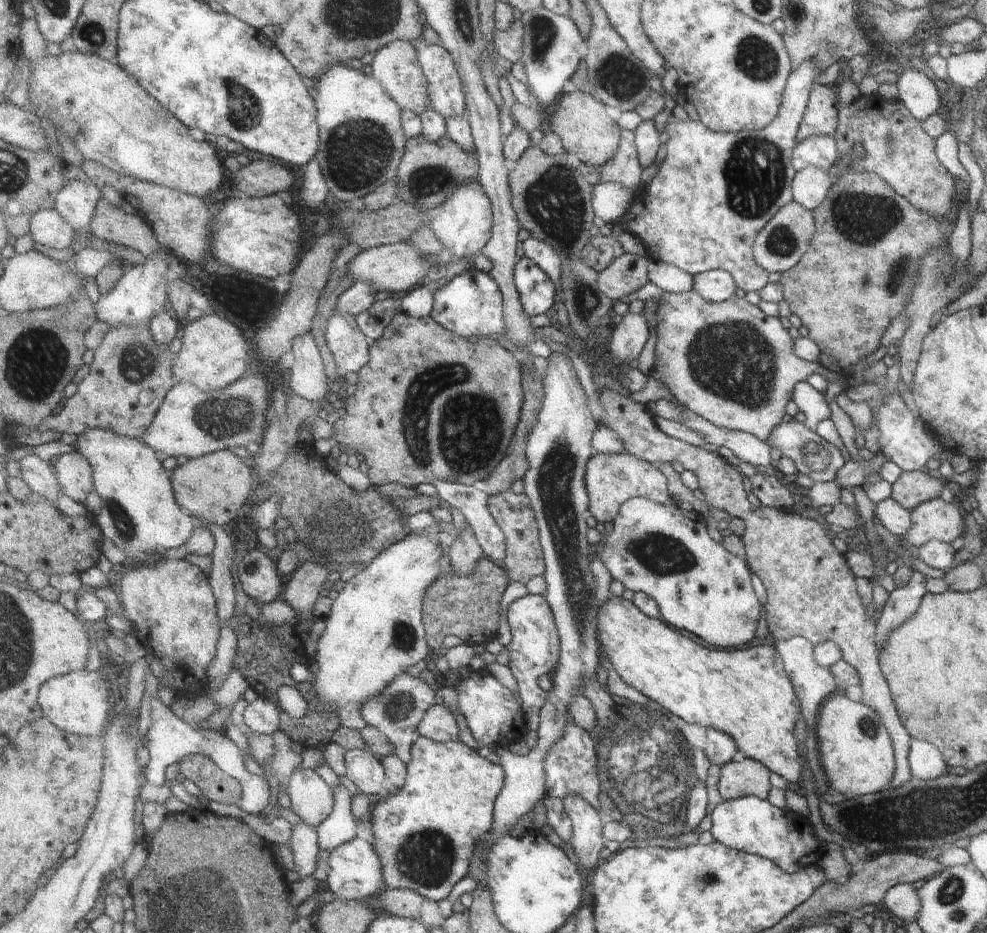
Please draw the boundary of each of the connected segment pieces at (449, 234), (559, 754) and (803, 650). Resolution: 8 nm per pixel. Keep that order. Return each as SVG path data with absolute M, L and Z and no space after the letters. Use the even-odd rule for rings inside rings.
M475 183L460 189L454 198L440 208L439 214L430 225L451 253L465 257L474 256L483 252L492 240L495 225L494 205L489 195L483 194L486 192L482 192L482 188Z
M576 721L567 729L566 738L563 739L547 758L546 772L548 795L566 798L569 794L578 793L584 795L602 814L604 805L601 799L604 791L601 775L601 762L596 739L590 731L584 730Z
M794 637L787 641L776 641L774 648L782 657L786 674L794 687L794 694L798 697L802 716L807 726L815 731L821 704L826 698L839 692L838 682L829 669L817 665L814 646L807 638Z

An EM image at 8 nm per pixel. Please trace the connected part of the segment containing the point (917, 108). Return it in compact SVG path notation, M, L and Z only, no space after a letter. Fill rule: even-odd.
M913 69L903 71L899 76L897 88L899 90L898 100L902 101L914 115L914 118L919 121L926 120L926 118L936 114L936 111L940 109L941 99L936 90L936 85L922 72Z

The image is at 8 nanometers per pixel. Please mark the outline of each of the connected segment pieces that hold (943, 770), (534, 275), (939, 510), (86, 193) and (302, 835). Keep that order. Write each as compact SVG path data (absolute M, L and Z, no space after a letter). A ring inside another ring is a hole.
M911 737L909 742L909 767L913 778L931 781L948 773L942 753L928 741Z
M519 258L515 266L515 281L522 304L528 315L550 315L556 306L556 286L552 278L532 258Z
M940 497L919 504L909 513L911 525L901 539L912 550L936 539L950 545L964 535L964 513Z
M90 178L70 180L58 196L55 207L73 224L77 232L90 230L92 218L103 199L102 189Z
M301 820L301 824L295 826L293 834L293 852L295 856L295 870L300 876L300 880L312 879L318 870L318 860L325 856L321 847L319 832L306 821Z

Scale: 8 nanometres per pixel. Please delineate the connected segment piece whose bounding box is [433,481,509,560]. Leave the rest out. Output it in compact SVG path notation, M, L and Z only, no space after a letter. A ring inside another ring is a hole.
M436 481L438 495L465 514L469 524L474 527L485 553L496 560L508 556L508 539L504 529L492 514L489 500L491 495L473 485L463 485L450 481Z

